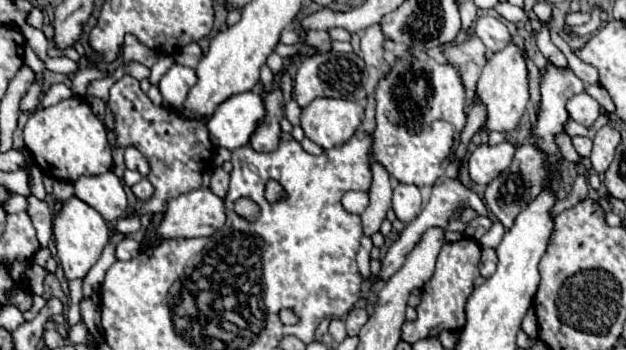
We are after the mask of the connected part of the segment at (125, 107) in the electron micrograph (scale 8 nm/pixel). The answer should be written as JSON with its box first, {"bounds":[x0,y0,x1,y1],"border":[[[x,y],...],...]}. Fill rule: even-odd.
{"bounds":[107,76,215,216],"border":[[[123,76],[111,86],[107,104],[115,118],[117,146],[121,148],[135,146],[145,154],[145,158],[151,164],[151,172],[147,178],[155,186],[155,194],[139,211],[134,210],[133,213],[139,216],[149,213],[159,214],[165,210],[167,200],[201,188],[203,166],[211,160],[215,152],[207,132],[207,118],[183,120],[177,112],[165,106],[155,106],[147,98],[147,94],[139,88],[139,80],[135,80],[133,76]]]}

